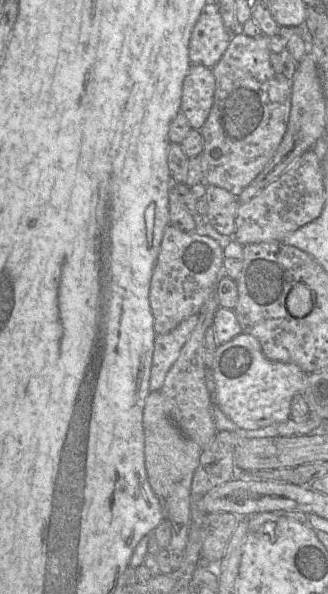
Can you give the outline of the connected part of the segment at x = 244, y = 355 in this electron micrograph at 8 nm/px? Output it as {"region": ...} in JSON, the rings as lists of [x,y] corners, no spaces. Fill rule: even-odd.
{"region":[[[243,332],[217,347],[212,372],[218,406],[246,431],[270,428],[287,420],[293,398],[304,394],[307,387],[308,373],[295,364],[269,360],[257,338]]]}

